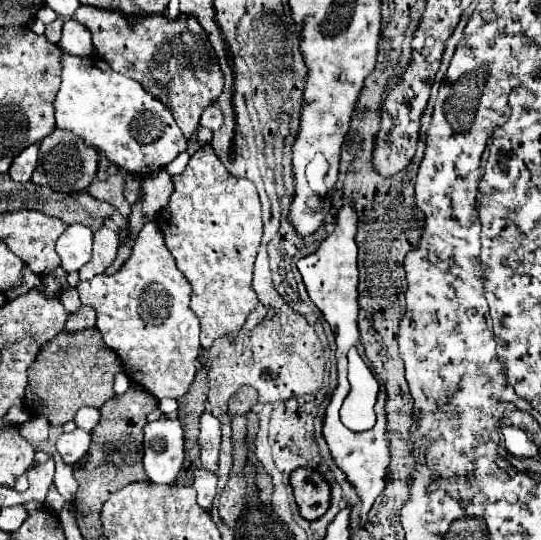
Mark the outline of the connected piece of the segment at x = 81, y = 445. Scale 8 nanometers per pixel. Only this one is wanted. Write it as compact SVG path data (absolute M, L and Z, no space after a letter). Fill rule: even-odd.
M74 429L72 433L62 433L56 439L56 451L68 465L78 463L86 455L88 445L90 445L90 433L82 429Z

